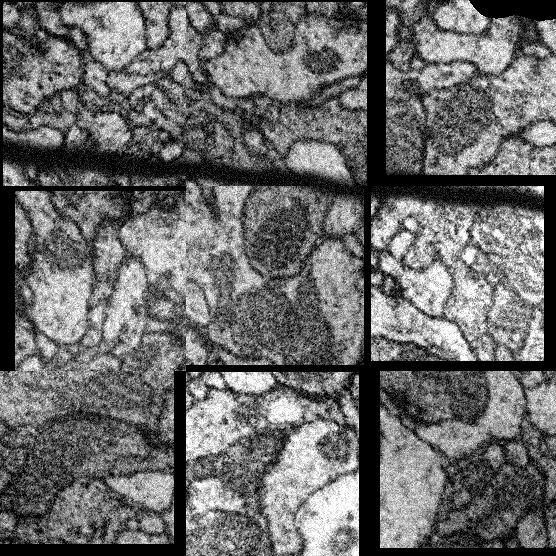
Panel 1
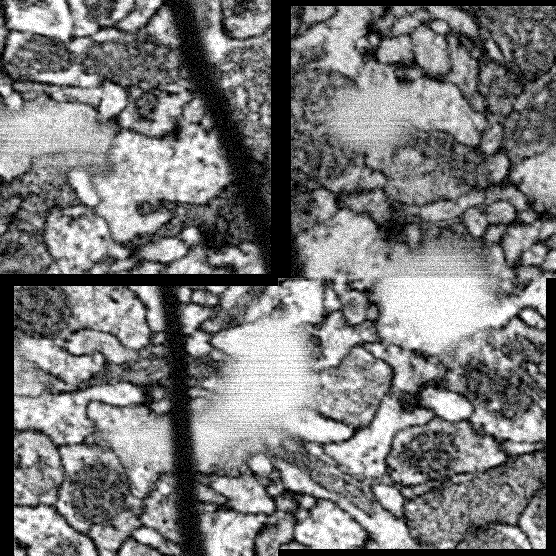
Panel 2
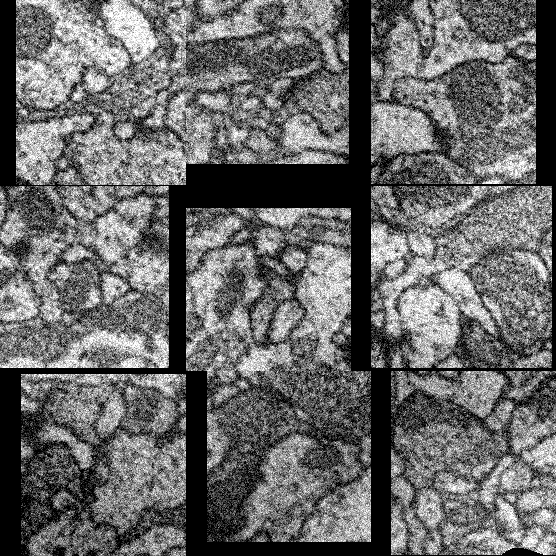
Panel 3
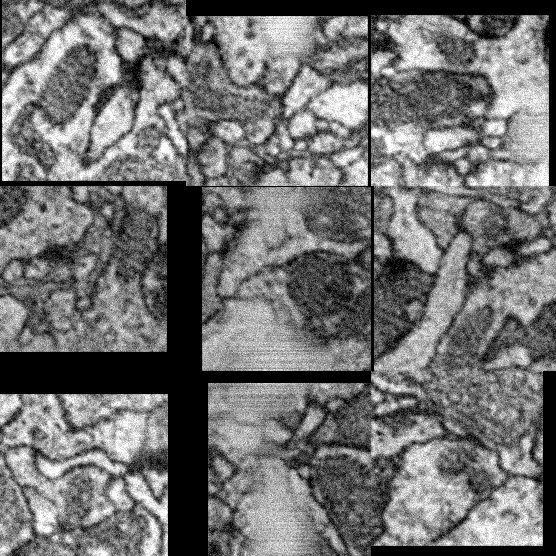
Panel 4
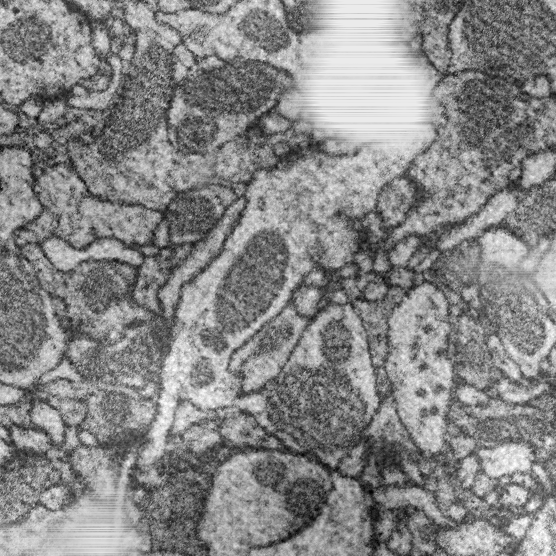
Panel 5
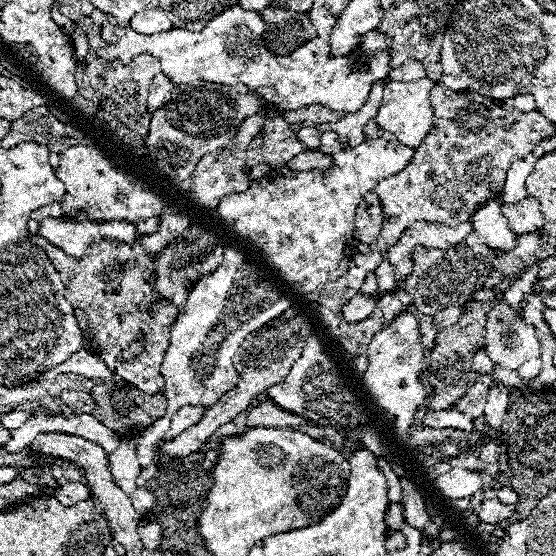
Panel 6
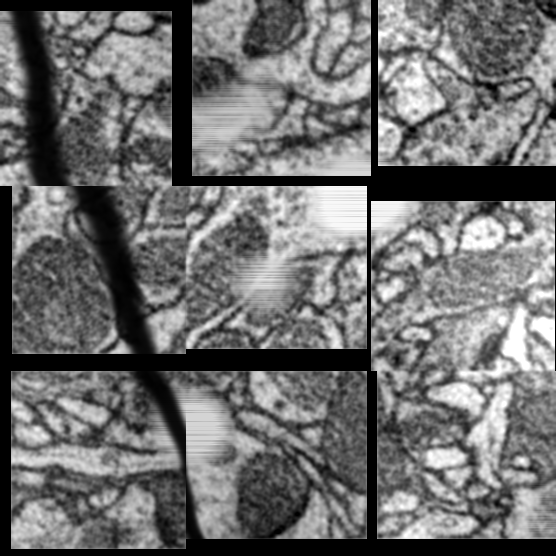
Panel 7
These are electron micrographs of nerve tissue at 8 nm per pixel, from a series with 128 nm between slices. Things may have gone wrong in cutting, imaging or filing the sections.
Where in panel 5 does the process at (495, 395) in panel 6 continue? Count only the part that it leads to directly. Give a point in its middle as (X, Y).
(512, 372)

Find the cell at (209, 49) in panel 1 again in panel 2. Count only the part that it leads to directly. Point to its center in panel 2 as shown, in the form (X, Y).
(199, 345)

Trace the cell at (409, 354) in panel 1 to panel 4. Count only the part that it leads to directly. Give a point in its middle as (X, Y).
(205, 95)

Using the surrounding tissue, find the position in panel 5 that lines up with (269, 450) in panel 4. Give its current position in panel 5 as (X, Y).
(432, 253)

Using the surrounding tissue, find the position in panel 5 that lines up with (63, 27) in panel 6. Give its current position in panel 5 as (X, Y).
(79, 12)

